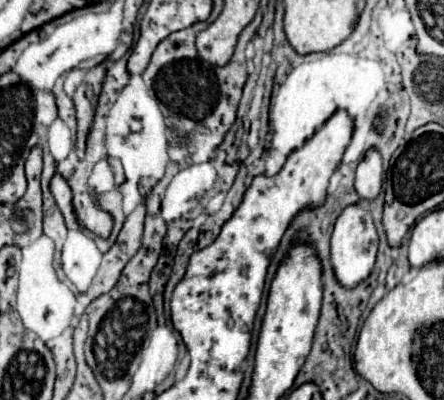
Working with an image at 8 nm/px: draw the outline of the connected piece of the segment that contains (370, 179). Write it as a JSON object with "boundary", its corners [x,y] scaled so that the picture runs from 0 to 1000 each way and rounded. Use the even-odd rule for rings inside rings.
{"boundary":[[[845,373],[827,378],[822,398],[804,418],[804,443],[800,443],[800,478],[809,498],[836,503],[858,483],[863,463],[863,423],[858,423],[858,393]]]}

